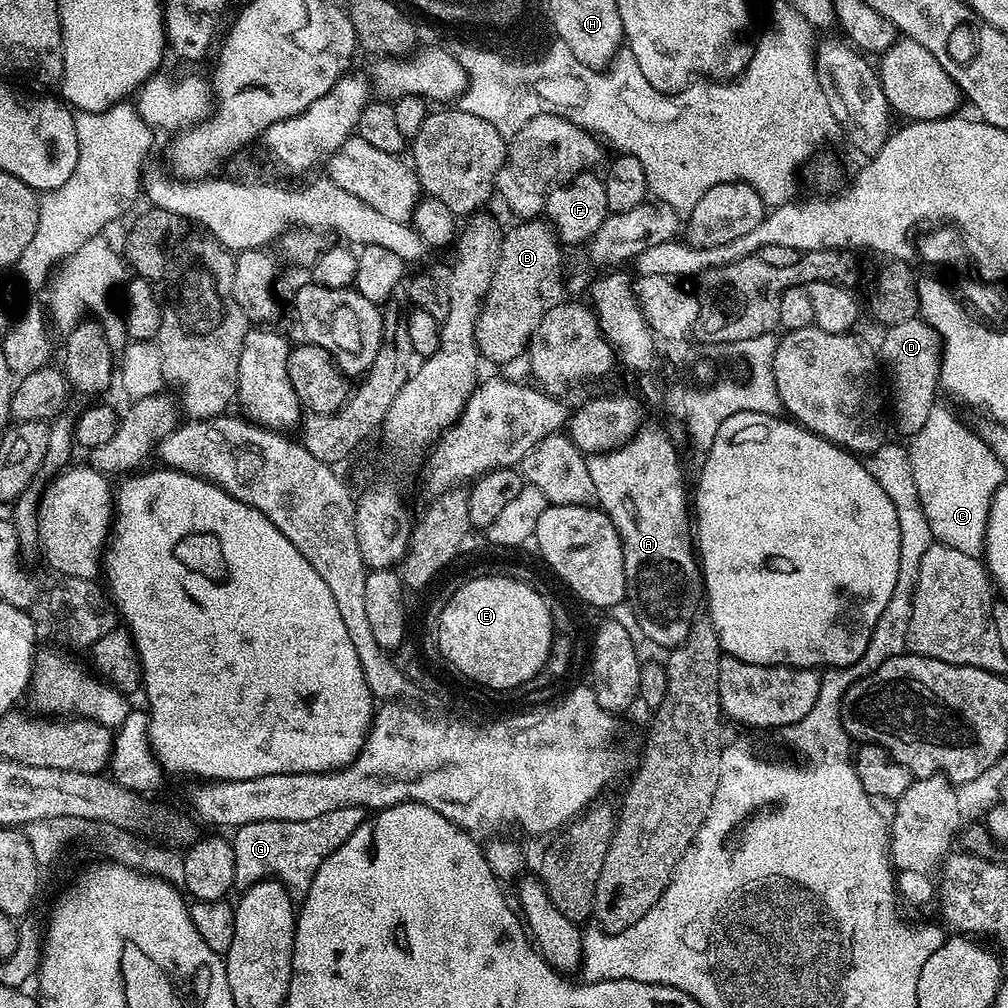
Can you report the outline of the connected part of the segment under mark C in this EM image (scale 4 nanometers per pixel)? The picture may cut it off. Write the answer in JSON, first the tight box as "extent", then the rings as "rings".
{"extent":[908,407,1006,557],"rings":[[[932,407],[926,426],[910,440],[908,461],[914,474],[914,486],[918,486],[933,541],[979,557],[984,550],[988,511],[994,494],[1005,483],[1006,470],[979,434],[973,429],[971,432],[950,409],[940,407]]]}

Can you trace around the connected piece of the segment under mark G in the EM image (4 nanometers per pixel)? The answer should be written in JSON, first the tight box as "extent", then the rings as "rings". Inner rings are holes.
{"extent":[231,806,366,890],"rings":[[[358,806],[330,810],[322,814],[322,818],[310,818],[306,822],[282,822],[281,820],[263,820],[262,822],[250,822],[235,829],[231,837],[232,849],[234,850],[234,866],[236,867],[235,887],[243,890],[251,884],[272,877],[272,870],[284,872],[286,858],[290,860],[290,854],[310,854],[310,858],[316,862],[316,852],[320,850],[327,856],[334,854],[338,846],[342,846],[358,830],[358,826],[366,819],[365,809]],[[316,844],[316,846],[314,846]],[[300,850],[300,852],[298,852]],[[306,850],[306,852],[304,852]]]}

